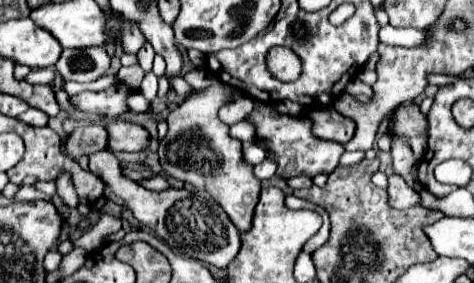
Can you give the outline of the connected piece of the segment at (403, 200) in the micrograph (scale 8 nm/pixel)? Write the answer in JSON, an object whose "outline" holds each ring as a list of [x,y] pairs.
{"outline":[[[389,176],[387,178],[387,194],[389,194],[389,206],[403,210],[403,208],[413,208],[421,204],[419,192],[409,188],[401,176]]]}

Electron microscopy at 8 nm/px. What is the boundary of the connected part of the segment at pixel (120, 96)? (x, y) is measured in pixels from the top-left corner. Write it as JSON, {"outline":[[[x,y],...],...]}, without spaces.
{"outline":[[[115,82],[113,86],[101,90],[101,92],[81,92],[77,96],[69,98],[69,104],[79,108],[81,112],[89,114],[103,114],[103,118],[119,118],[129,110],[127,96],[135,90],[127,84]]]}

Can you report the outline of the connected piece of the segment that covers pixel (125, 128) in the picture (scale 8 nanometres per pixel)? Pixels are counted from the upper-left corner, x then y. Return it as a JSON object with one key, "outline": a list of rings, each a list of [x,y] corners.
{"outline":[[[117,120],[107,126],[108,149],[112,152],[141,152],[149,146],[149,132],[134,123]]]}

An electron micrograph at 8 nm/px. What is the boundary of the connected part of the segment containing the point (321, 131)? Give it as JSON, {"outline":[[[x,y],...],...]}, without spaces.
{"outline":[[[333,106],[309,110],[307,116],[311,116],[313,134],[319,138],[335,140],[335,142],[349,142],[353,138],[353,130],[355,130],[353,120],[333,110]]]}

